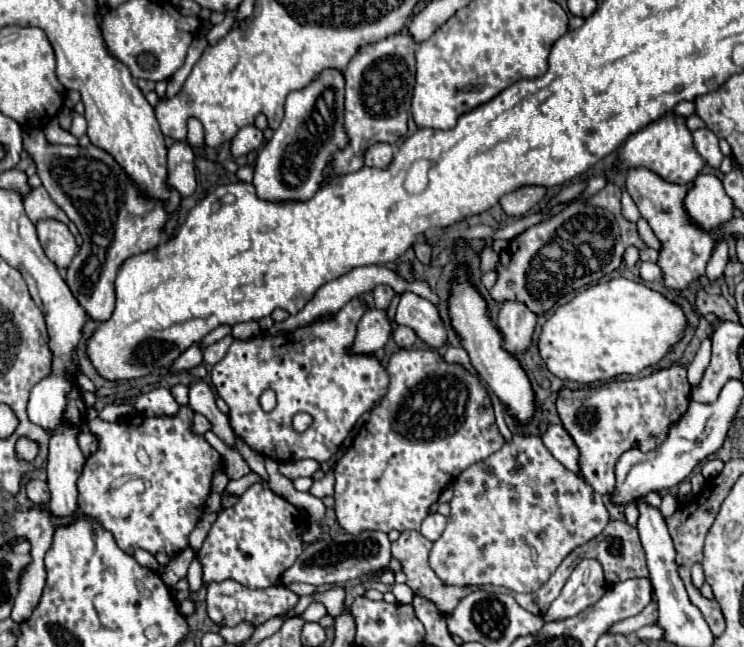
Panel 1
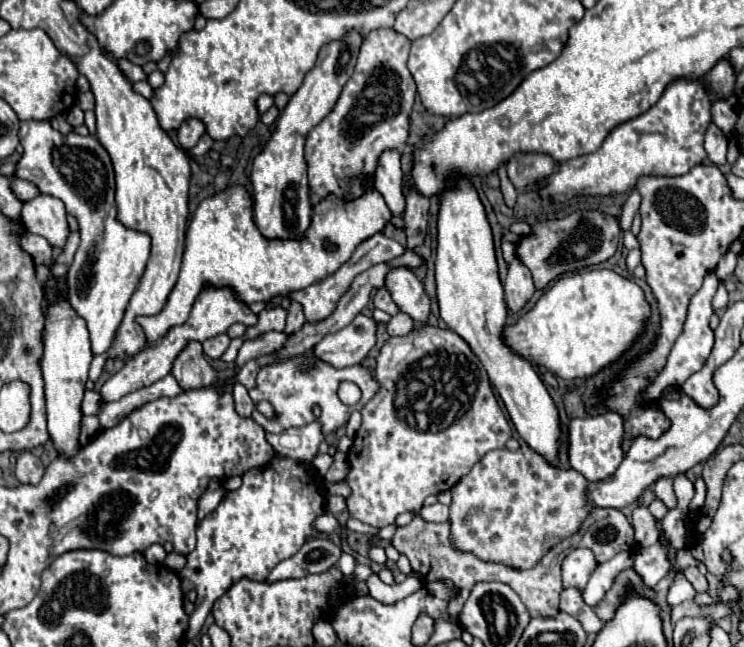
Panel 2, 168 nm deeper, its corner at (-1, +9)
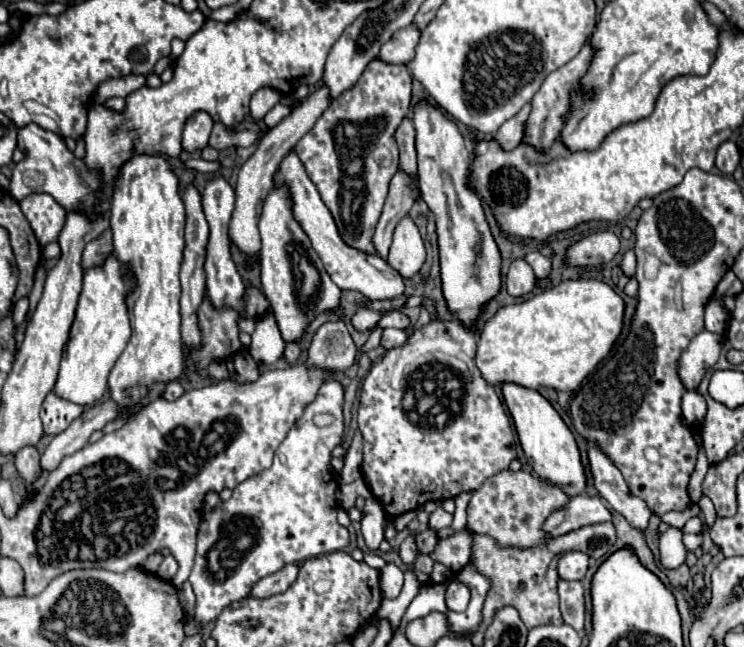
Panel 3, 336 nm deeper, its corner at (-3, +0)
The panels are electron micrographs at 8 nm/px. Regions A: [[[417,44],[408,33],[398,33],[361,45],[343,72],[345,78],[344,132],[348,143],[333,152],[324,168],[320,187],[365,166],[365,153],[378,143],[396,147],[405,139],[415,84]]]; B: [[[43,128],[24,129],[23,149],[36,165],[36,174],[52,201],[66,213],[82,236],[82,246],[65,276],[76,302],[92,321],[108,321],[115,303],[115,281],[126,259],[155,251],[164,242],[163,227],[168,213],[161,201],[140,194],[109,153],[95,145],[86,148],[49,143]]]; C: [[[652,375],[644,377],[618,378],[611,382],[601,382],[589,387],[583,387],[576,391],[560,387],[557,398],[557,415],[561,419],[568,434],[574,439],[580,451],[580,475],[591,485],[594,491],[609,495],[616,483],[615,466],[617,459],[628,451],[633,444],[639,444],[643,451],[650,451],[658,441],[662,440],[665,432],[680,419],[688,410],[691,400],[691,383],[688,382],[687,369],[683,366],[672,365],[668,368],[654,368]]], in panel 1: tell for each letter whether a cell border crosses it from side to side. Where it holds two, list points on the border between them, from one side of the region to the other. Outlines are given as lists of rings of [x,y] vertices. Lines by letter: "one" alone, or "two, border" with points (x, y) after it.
A: one
B: one
C: one

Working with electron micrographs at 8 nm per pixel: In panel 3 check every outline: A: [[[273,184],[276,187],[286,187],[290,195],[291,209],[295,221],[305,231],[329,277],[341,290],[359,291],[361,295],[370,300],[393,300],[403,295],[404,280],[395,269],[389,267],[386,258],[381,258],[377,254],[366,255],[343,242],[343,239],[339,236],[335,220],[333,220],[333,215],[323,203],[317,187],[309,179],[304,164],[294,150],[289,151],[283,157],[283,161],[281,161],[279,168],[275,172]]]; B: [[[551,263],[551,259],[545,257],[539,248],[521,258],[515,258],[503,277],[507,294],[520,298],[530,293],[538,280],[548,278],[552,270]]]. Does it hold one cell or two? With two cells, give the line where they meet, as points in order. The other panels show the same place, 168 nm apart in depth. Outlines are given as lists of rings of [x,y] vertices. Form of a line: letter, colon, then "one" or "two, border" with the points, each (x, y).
A: one
B: two, border (523, 257), (532, 268), (538, 279)

